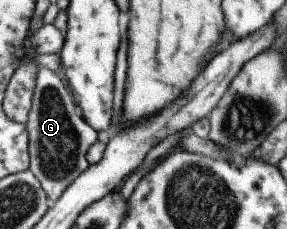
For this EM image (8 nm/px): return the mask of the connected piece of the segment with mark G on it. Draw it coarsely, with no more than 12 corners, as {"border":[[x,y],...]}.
{"border":[[39,66],[25,129],[49,203],[90,163],[97,133]]}

